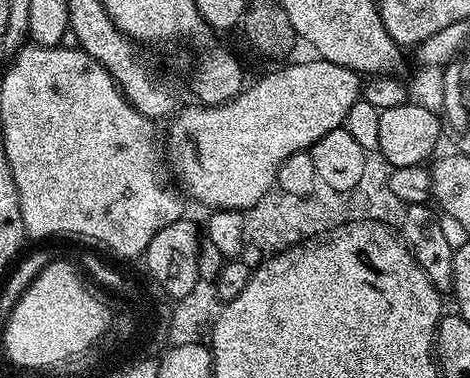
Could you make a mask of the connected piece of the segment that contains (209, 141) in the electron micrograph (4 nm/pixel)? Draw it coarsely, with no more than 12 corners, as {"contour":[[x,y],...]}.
{"contour":[[282,64],[169,119],[173,181],[245,212],[339,129],[360,75]]}

